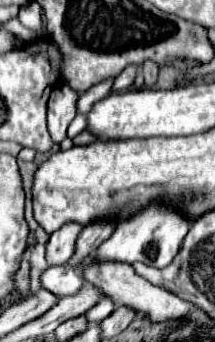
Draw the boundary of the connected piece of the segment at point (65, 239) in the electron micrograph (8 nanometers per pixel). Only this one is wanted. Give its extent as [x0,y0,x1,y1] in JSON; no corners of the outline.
[46,223,82,265]

